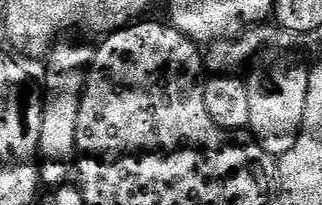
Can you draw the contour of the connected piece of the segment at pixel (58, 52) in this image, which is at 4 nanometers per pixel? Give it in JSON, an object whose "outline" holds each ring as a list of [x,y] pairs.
{"outline":[[[56,42],[46,56],[45,62],[51,66],[47,75],[47,87],[51,92],[46,92],[43,104],[43,124],[39,138],[39,155],[47,158],[51,163],[43,163],[39,169],[39,178],[44,188],[58,189],[68,182],[67,167],[63,162],[66,159],[74,160],[77,152],[77,113],[81,109],[80,94],[85,82],[84,72],[88,70],[93,58],[92,48],[78,47],[75,43]]]}

